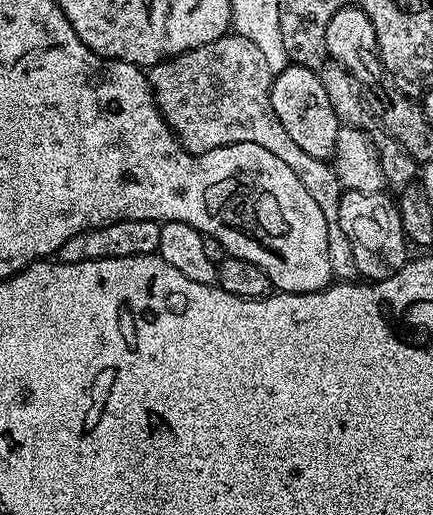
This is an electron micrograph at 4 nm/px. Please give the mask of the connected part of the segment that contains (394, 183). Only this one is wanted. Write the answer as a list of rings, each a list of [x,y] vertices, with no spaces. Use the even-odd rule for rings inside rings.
[[[328,61],[319,68],[318,74],[322,81],[322,89],[326,89],[326,97],[330,97],[330,105],[334,105],[334,113],[339,117],[341,124],[365,131],[371,139],[374,149],[378,153],[378,165],[382,165],[382,177],[387,190],[398,193],[402,189],[406,189],[406,185],[417,182],[417,159],[410,157],[410,153],[406,153],[406,149],[402,149],[402,145],[382,126],[375,113],[364,104],[364,99],[360,96],[360,88],[352,80],[351,73],[341,63]]]

